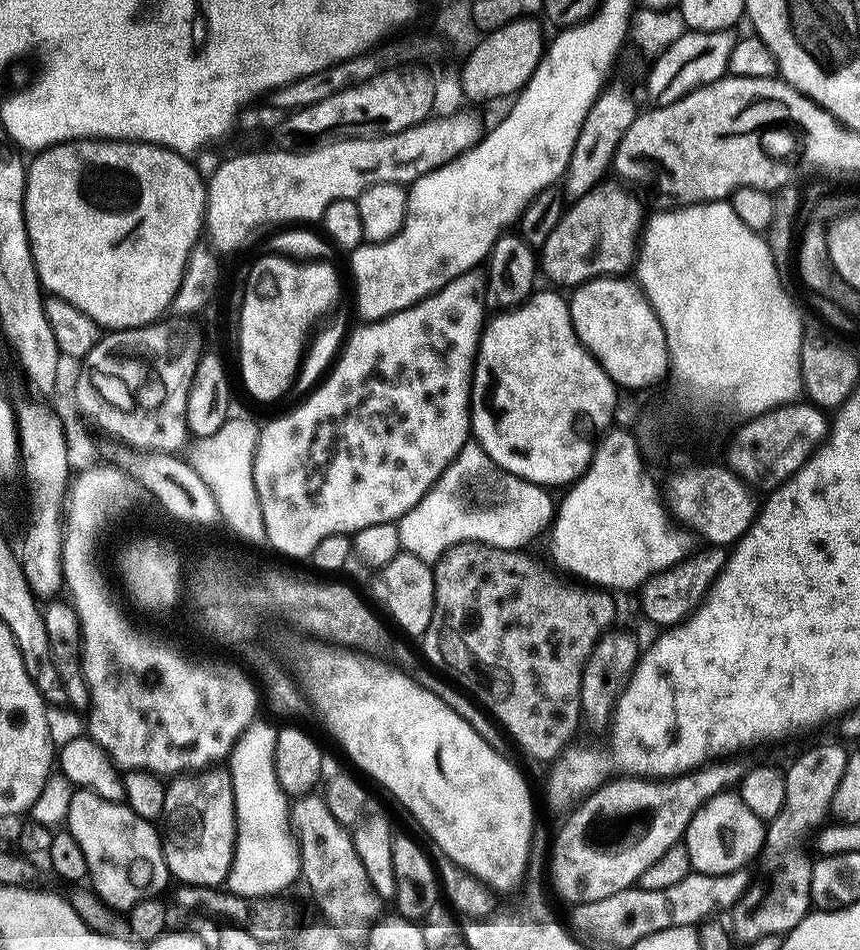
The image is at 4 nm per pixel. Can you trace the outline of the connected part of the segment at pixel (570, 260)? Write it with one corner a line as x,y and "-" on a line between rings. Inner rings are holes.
601,182
595,188
591,188
585,196
571,201
566,211
561,215
558,226
550,238
546,238
544,247
538,252
538,268
544,272
556,284
572,284
579,286
588,280
594,280
601,276
616,276
624,274
628,267
633,267
638,256
638,241
642,236
642,229
646,224
644,208
640,200
632,192
627,192
620,184
608,184

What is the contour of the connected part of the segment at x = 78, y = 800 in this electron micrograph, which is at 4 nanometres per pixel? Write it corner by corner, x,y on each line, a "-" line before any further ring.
87,790
73,791
66,831
82,846
82,854
86,854
87,879
92,880
93,890
104,892
109,888
112,891
104,896
110,907
133,908
146,898
159,897
160,891
170,884
160,832
153,821
142,819
127,803
107,800

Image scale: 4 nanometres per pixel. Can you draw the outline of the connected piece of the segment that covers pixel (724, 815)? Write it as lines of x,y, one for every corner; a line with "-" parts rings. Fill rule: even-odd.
725,790
718,793
714,798
707,800
706,803
701,804
700,809
692,815
688,823
688,829
684,831
682,843
690,854
690,862
694,872
721,876
722,874
730,874
731,872
747,869
749,867
747,864
755,856
757,859
761,855
764,847
765,831
765,821
760,820
758,814
754,814
754,810
750,810
750,806
746,806
746,802
742,802
740,795
735,791

